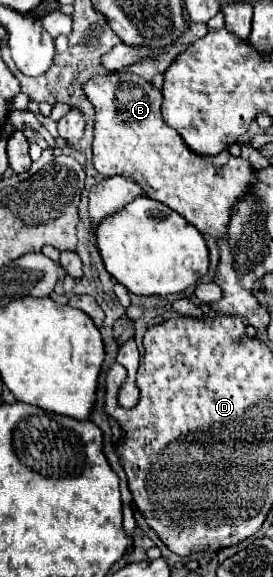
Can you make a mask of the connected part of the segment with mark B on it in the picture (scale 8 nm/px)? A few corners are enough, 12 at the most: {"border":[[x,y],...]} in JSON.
{"border":[[133,73],[89,79],[93,165],[227,235],[255,169],[193,153]]}

